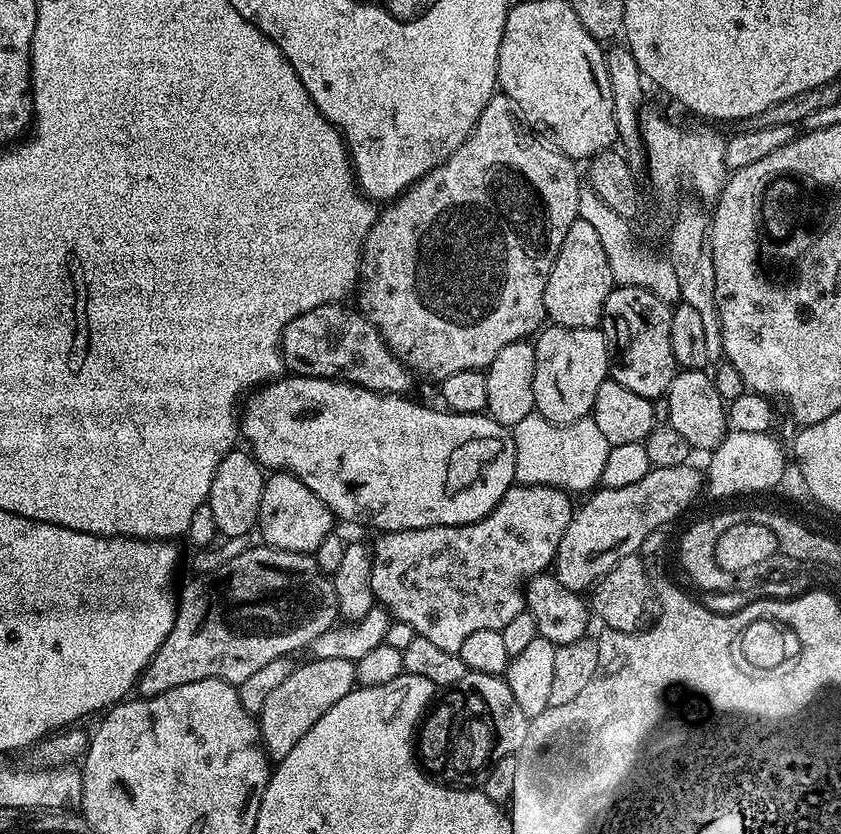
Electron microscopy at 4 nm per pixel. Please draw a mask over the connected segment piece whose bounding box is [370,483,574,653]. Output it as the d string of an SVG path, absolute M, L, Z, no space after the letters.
M513 483L512 487L502 494L500 501L478 522L473 524L459 524L458 526L434 526L433 528L415 528L414 530L402 530L401 532L385 532L377 535L375 538L376 545L373 543L370 548L370 563L372 573L370 574L370 586L375 603L379 607L385 608L388 615L393 621L401 620L406 622L416 632L417 636L426 638L434 642L441 650L450 650L459 653L462 642L470 638L470 634L478 630L500 630L506 626L506 622L518 615L519 612L525 611L524 602L525 583L532 579L533 576L539 576L547 573L553 567L558 550L558 542L562 542L562 534L566 534L566 526L570 526L572 513L574 511L573 497L564 492L561 488L551 488L541 484L518 484Z

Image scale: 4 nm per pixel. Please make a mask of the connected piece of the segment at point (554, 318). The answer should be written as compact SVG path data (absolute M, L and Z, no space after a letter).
M577 218L566 230L566 238L562 238L562 246L558 250L558 258L554 258L554 266L550 270L550 278L544 291L544 314L553 325L562 328L595 328L603 321L606 298L612 293L614 281L610 274L610 262L606 262L606 250L602 250L602 241L598 233L590 226L590 222Z

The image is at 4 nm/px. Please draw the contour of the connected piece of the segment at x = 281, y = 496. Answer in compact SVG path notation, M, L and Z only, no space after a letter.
M272 472L264 481L264 489L262 490L262 506L260 507L260 518L258 521L258 533L265 545L278 550L290 550L291 552L303 552L305 554L315 553L318 546L322 546L322 538L333 535L334 517L332 512L322 502L322 498L318 498L318 494L314 494L314 490L310 490L301 480L294 478L288 472Z

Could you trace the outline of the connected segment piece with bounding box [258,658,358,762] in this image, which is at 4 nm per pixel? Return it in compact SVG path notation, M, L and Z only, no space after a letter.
M308 658L305 664L297 663L293 667L285 680L277 686L271 694L266 697L266 703L262 705L262 710L258 713L258 723L260 726L260 742L264 746L264 753L267 754L269 761L278 762L298 746L300 739L310 731L310 726L334 706L334 702L342 702L346 694L350 694L357 685L356 661L346 658Z

